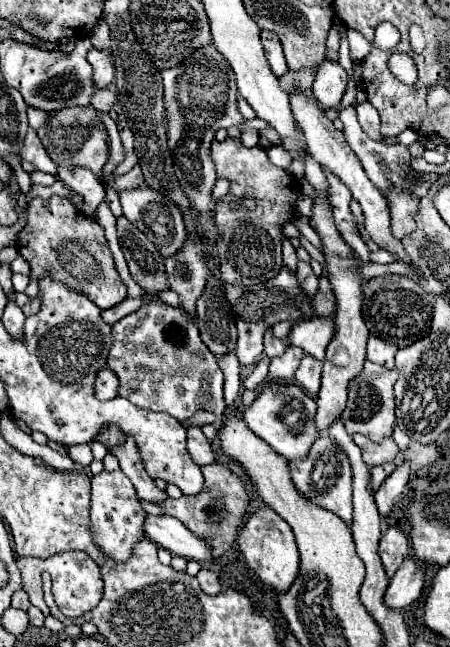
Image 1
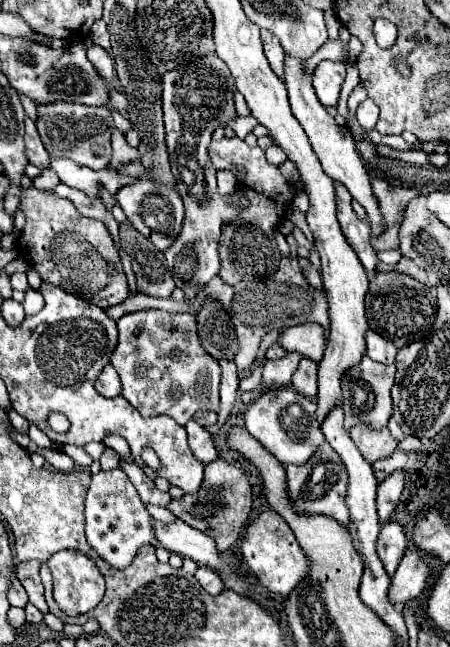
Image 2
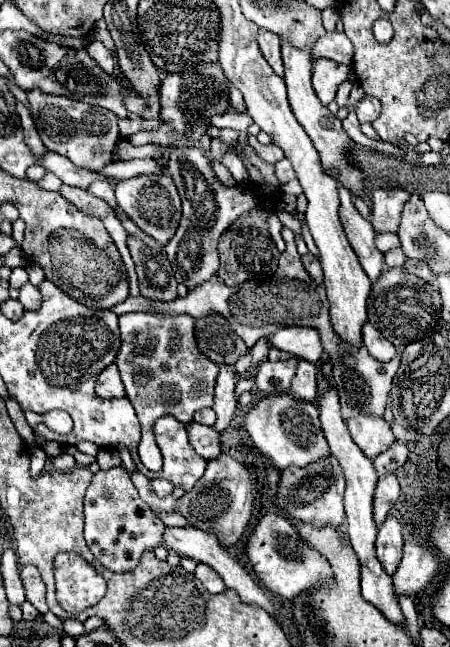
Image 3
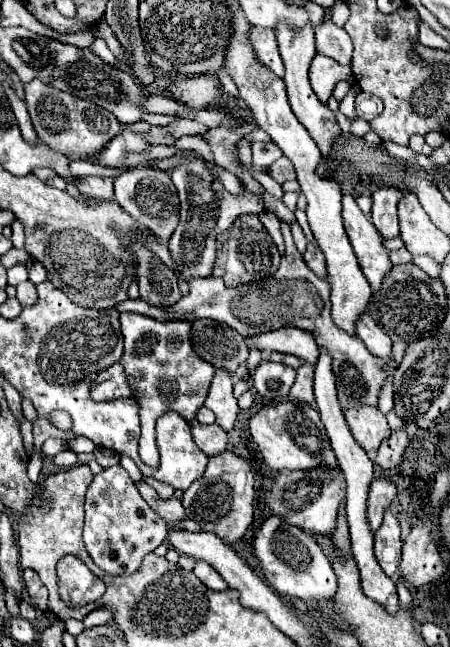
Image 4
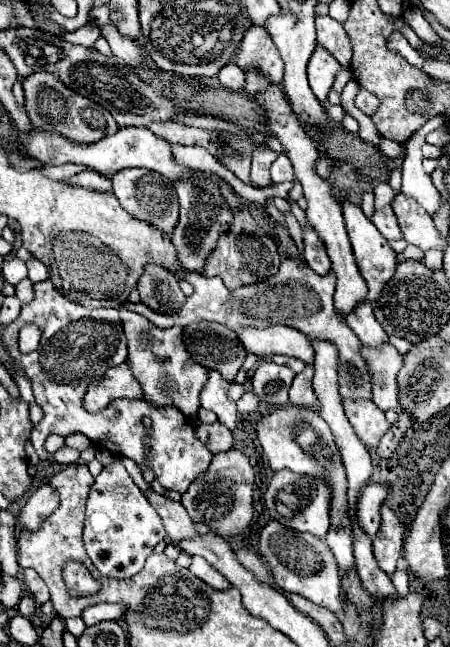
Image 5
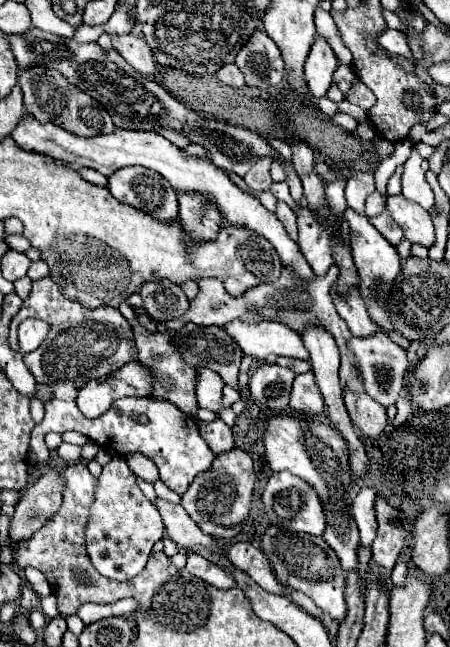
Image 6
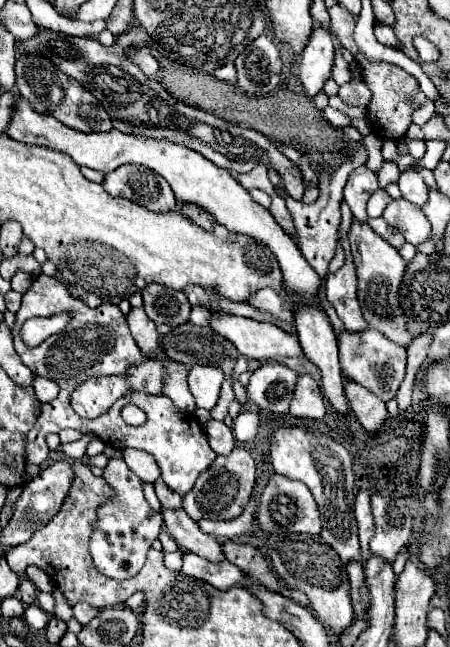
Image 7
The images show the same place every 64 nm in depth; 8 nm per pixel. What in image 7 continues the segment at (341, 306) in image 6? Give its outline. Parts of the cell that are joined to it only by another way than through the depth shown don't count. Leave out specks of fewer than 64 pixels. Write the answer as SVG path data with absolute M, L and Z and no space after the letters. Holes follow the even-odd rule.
M345 201L342 202L341 215L339 233L346 258L342 268L336 274L330 274L326 278L326 296L328 296L328 302L336 308L340 320L346 324L346 330L360 332L360 330L368 328L368 322L362 316L358 296L356 296L356 274L354 274L354 262L352 262L348 240L353 216Z

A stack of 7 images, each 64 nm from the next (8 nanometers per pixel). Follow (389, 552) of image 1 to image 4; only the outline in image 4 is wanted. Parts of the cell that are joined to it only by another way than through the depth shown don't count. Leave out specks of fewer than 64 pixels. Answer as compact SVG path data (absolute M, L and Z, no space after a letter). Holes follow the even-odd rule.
M392 512L384 514L384 522L376 532L374 540L376 548L376 560L382 566L382 570L392 578L398 572L398 562L400 562L400 550L402 550L402 540L400 540L400 524L392 516Z

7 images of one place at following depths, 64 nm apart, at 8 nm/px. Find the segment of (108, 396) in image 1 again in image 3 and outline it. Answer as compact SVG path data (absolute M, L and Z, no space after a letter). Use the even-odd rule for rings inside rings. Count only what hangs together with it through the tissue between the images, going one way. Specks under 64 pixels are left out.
M116 364L106 366L96 382L96 394L100 398L122 398L124 396L124 384L120 380L120 372Z

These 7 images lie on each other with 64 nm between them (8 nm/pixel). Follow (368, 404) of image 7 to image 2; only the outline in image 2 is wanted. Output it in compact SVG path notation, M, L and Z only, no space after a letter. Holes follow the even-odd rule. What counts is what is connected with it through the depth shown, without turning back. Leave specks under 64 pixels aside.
M356 426L350 430L350 438L370 464L392 456L392 452L398 448L398 442L390 436L388 428L368 430L368 426Z

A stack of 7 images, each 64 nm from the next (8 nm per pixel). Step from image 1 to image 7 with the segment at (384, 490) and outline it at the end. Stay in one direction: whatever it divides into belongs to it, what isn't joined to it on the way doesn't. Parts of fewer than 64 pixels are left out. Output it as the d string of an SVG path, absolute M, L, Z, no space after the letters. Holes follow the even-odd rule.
M362 488L356 494L356 502L354 502L354 514L356 514L356 522L358 522L358 530L360 530L360 548L362 548L362 560L370 558L370 548L368 542L374 536L374 518L372 518L372 510L370 510L370 490Z

